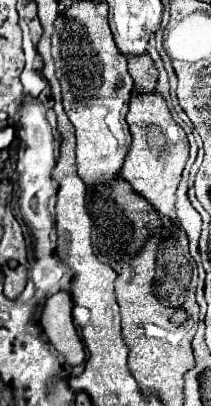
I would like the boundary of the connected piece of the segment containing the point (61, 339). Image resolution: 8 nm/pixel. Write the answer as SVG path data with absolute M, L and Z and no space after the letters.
M57 291L51 295L41 313L41 327L49 343L65 357L67 365L77 367L85 361L85 347L75 331L73 317L73 299L69 291Z

